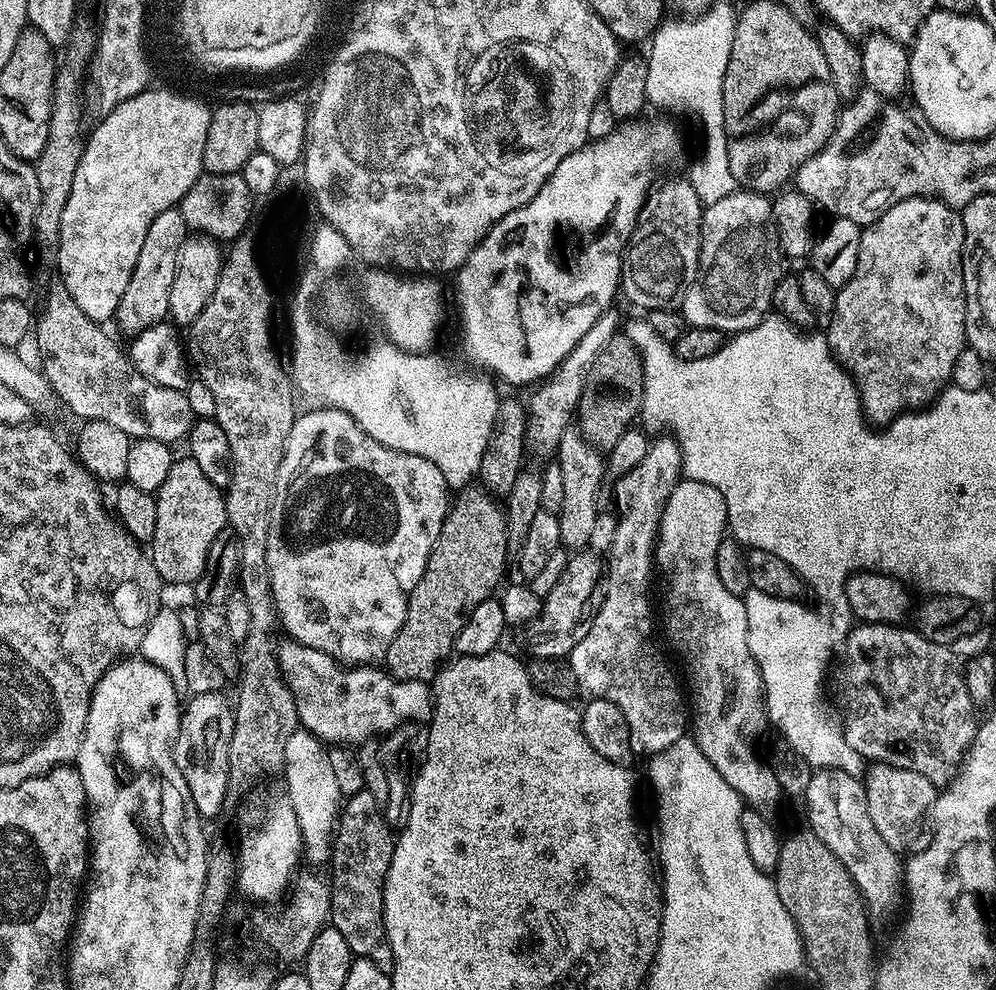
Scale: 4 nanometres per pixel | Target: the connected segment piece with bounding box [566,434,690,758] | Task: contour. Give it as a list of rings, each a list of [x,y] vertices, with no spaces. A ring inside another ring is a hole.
[[[666,434],[666,436],[658,437],[657,440],[645,450],[644,457],[617,482],[616,508],[614,507],[614,512],[618,519],[616,529],[614,530],[613,544],[606,553],[606,567],[602,577],[602,595],[598,600],[596,617],[590,622],[590,630],[586,630],[586,638],[582,638],[582,642],[578,642],[578,646],[574,646],[574,650],[568,653],[566,657],[568,663],[571,664],[574,670],[577,689],[579,689],[583,695],[585,692],[585,697],[614,702],[614,706],[618,706],[618,710],[622,710],[622,714],[626,718],[626,726],[630,726],[630,746],[637,757],[644,756],[644,758],[651,758],[658,755],[660,751],[666,750],[668,746],[672,746],[674,742],[677,742],[680,738],[685,736],[690,728],[690,700],[686,695],[685,685],[684,688],[680,685],[680,680],[676,677],[676,672],[672,669],[672,664],[668,661],[667,654],[660,649],[660,644],[656,641],[656,620],[652,617],[652,568],[654,572],[654,557],[660,534],[660,519],[664,513],[666,498],[670,498],[670,490],[674,490],[674,486],[682,478],[683,467],[684,456],[680,453],[679,440],[672,434]]]

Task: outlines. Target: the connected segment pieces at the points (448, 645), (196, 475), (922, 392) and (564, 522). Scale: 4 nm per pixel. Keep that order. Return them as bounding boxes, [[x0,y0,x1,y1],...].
[[386,482,510,680],[150,458,228,585],[826,196,968,426],[558,431,604,550]]

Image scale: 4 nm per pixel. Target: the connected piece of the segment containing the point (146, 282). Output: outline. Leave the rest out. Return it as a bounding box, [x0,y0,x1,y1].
[114,207,190,334]

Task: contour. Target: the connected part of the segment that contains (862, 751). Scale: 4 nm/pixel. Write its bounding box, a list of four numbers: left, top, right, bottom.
[842,623,978,786]

